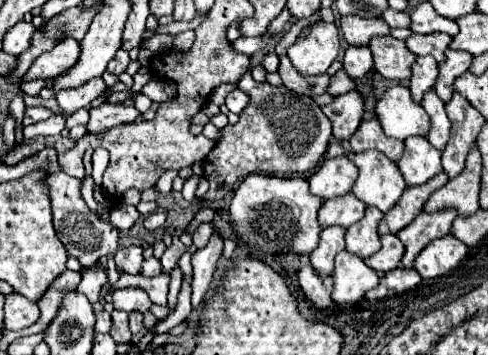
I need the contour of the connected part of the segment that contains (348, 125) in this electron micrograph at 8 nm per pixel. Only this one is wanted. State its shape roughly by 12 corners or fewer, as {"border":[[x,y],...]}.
{"border":[[360,92],[338,96],[322,108],[336,140],[350,140],[364,114]]}

